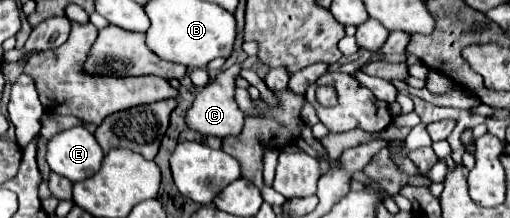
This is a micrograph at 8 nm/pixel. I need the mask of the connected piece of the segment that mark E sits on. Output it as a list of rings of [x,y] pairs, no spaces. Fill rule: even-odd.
[[[84,126],[68,128],[48,142],[46,160],[52,172],[72,182],[82,182],[94,176],[102,166],[102,158],[104,152],[100,144]]]

